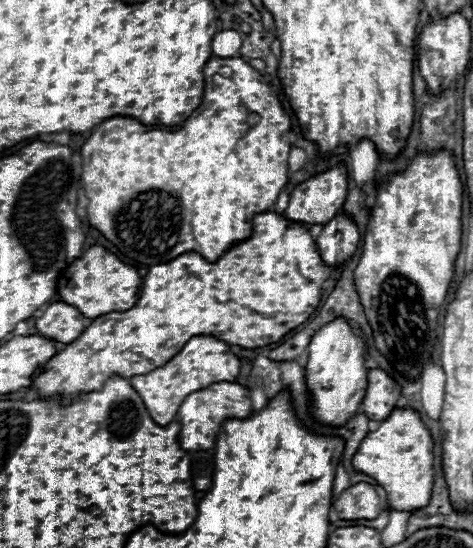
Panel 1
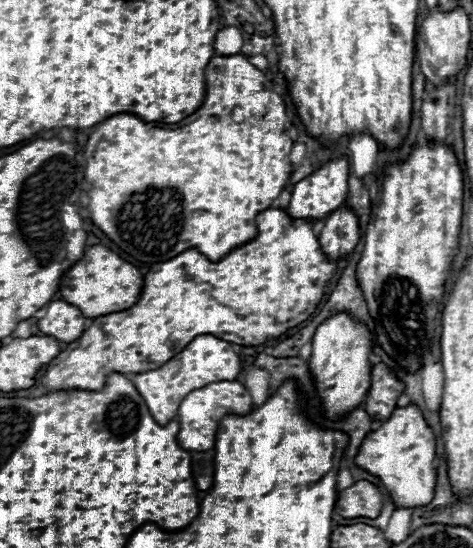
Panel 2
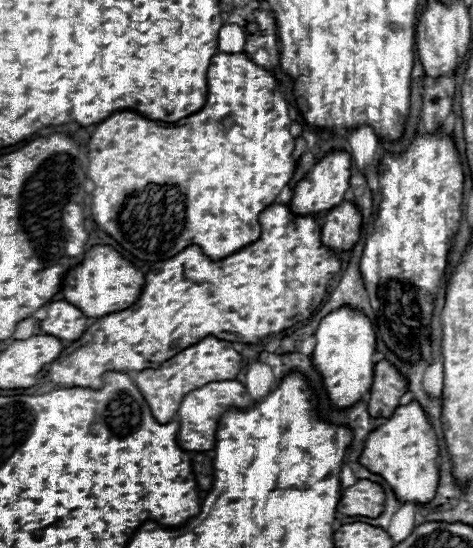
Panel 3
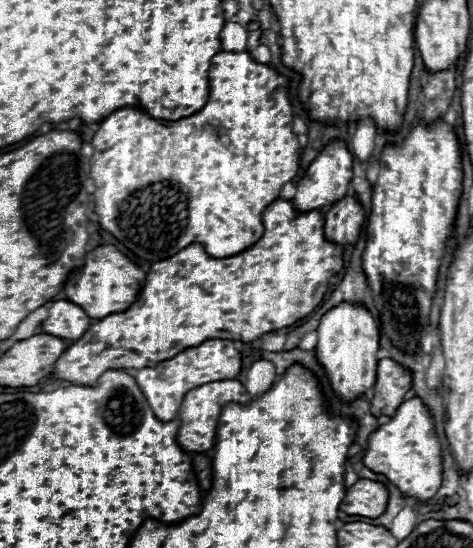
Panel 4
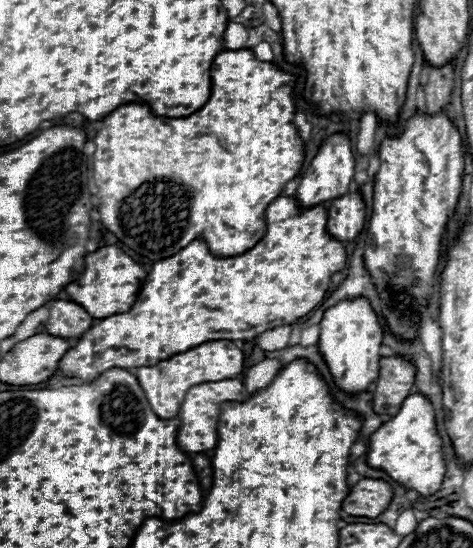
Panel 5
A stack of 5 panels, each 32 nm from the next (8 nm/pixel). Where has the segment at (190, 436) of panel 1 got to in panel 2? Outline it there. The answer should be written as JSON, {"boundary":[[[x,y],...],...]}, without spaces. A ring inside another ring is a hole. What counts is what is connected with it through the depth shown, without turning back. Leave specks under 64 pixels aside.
{"boundary":[[[224,380],[224,382],[212,382],[204,388],[192,390],[180,404],[178,408],[178,422],[180,422],[180,432],[178,432],[178,444],[184,450],[196,450],[196,452],[204,452],[214,448],[214,440],[216,440],[216,432],[218,432],[218,422],[222,420],[222,416],[230,414],[230,412],[238,412],[238,414],[246,414],[252,408],[252,398],[248,394],[248,390],[244,388],[244,384],[236,382],[236,380]]]}

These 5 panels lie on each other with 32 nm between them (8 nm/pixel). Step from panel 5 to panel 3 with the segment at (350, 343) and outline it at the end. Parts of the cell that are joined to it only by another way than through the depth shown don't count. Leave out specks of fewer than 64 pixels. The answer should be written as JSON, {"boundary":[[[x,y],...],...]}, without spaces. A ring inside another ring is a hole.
{"boundary":[[[342,306],[328,316],[322,318],[320,326],[316,328],[316,346],[312,352],[314,366],[320,372],[330,404],[336,408],[348,408],[360,398],[368,396],[374,380],[374,366],[376,362],[372,356],[376,354],[376,330],[372,320],[360,312],[352,310],[350,306]]]}

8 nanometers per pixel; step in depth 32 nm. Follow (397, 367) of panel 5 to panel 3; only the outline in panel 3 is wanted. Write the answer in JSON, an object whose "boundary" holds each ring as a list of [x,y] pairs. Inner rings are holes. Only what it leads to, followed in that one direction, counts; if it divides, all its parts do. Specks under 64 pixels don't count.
{"boundary":[[[380,360],[374,368],[374,382],[368,400],[372,418],[390,418],[400,406],[400,398],[408,392],[408,380],[388,360]]]}

